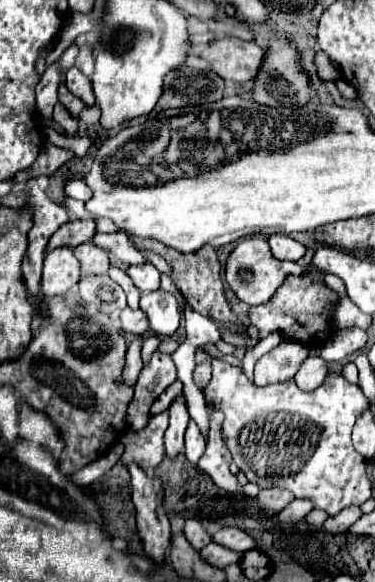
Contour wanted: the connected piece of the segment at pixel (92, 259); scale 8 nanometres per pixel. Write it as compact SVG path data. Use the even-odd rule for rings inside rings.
M84 242L74 248L74 256L82 266L82 274L106 274L110 268L110 260L104 248L98 248L92 242Z

